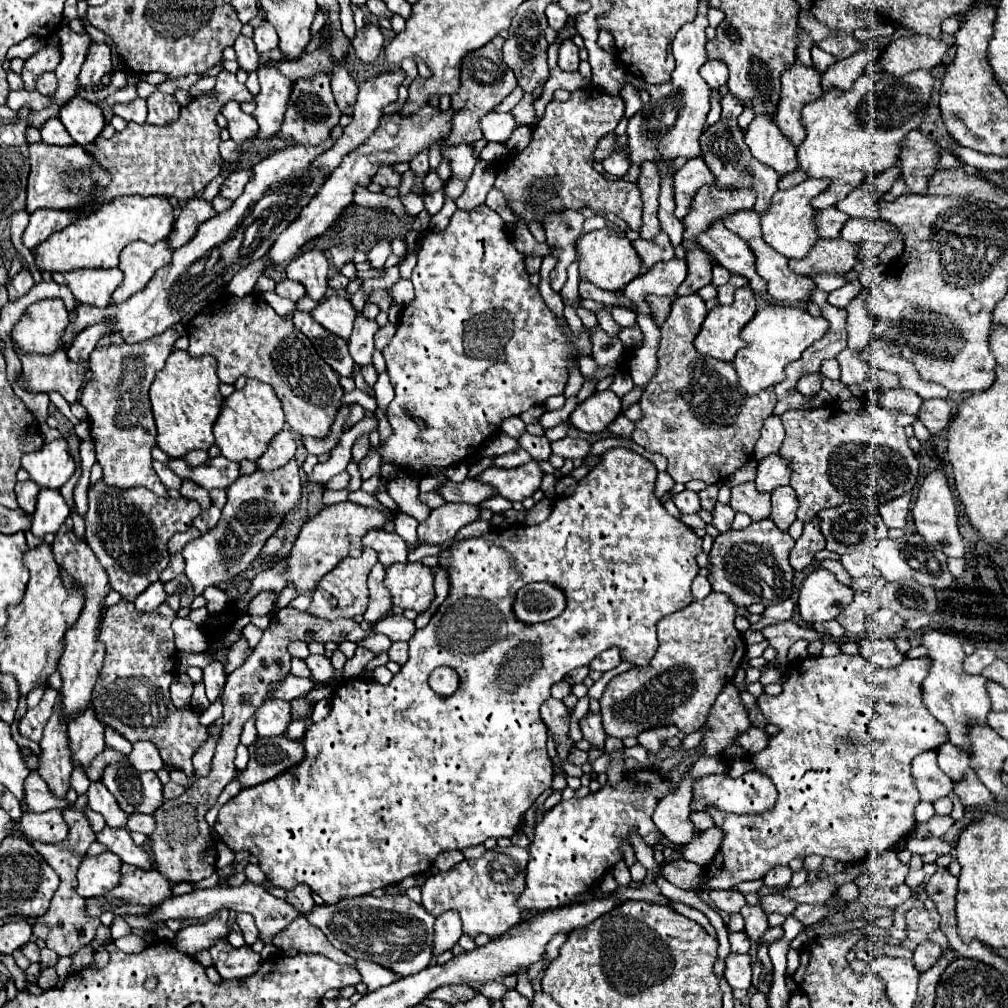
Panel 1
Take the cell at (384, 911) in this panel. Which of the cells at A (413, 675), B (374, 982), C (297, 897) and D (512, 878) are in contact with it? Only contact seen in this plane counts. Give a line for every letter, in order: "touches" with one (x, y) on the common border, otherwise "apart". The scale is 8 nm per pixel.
A: touches (347, 897)
B: touches (379, 964)
C: touches (309, 910)
D: touches (428, 910)

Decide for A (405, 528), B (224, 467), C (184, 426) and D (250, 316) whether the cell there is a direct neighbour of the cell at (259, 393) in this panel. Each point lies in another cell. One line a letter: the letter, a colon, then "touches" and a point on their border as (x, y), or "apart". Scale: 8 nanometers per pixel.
A: apart
B: touches (228, 458)
C: touches (215, 421)
D: touches (275, 394)

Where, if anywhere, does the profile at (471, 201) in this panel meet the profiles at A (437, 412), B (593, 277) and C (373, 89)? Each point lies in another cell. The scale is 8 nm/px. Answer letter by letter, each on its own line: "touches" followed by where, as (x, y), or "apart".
A: touches (470, 209)
B: apart
C: apart

